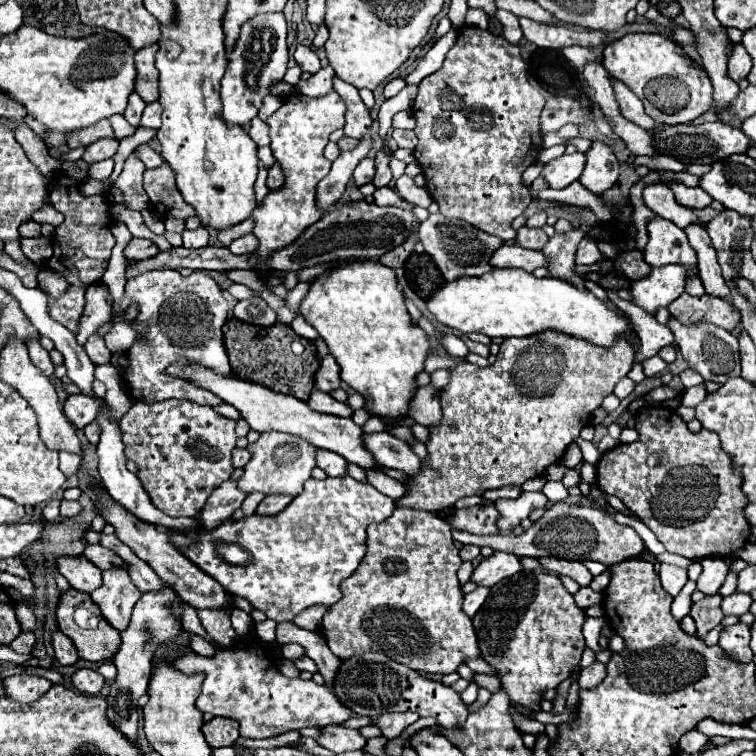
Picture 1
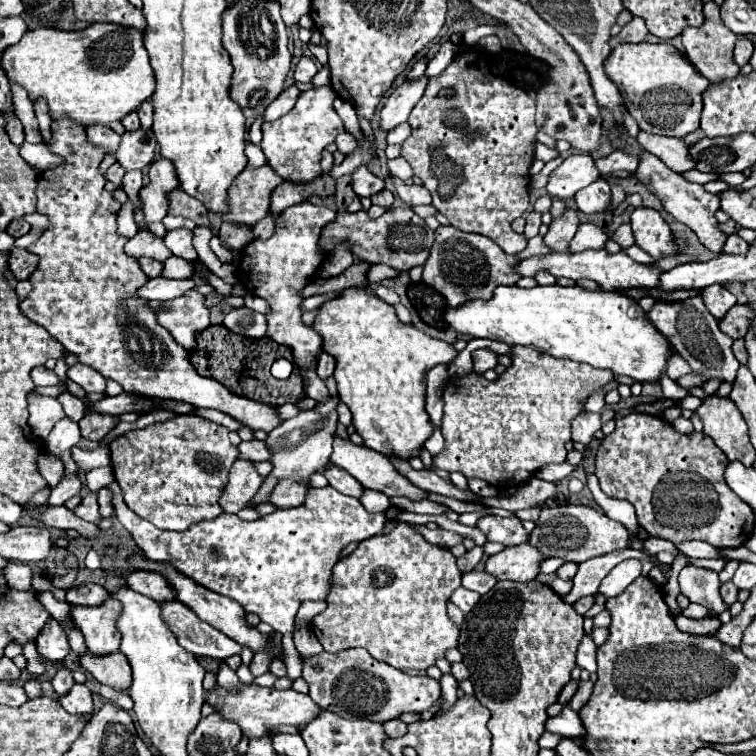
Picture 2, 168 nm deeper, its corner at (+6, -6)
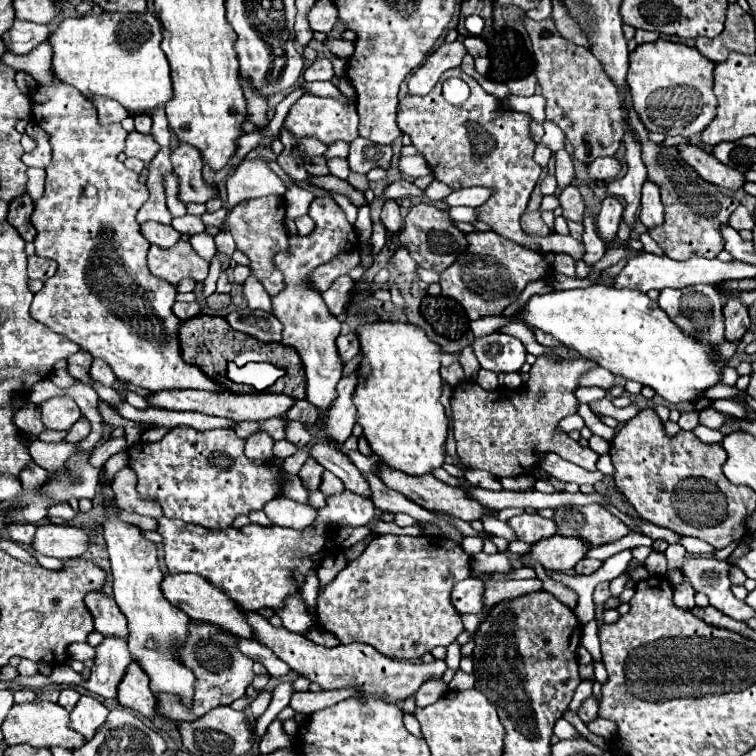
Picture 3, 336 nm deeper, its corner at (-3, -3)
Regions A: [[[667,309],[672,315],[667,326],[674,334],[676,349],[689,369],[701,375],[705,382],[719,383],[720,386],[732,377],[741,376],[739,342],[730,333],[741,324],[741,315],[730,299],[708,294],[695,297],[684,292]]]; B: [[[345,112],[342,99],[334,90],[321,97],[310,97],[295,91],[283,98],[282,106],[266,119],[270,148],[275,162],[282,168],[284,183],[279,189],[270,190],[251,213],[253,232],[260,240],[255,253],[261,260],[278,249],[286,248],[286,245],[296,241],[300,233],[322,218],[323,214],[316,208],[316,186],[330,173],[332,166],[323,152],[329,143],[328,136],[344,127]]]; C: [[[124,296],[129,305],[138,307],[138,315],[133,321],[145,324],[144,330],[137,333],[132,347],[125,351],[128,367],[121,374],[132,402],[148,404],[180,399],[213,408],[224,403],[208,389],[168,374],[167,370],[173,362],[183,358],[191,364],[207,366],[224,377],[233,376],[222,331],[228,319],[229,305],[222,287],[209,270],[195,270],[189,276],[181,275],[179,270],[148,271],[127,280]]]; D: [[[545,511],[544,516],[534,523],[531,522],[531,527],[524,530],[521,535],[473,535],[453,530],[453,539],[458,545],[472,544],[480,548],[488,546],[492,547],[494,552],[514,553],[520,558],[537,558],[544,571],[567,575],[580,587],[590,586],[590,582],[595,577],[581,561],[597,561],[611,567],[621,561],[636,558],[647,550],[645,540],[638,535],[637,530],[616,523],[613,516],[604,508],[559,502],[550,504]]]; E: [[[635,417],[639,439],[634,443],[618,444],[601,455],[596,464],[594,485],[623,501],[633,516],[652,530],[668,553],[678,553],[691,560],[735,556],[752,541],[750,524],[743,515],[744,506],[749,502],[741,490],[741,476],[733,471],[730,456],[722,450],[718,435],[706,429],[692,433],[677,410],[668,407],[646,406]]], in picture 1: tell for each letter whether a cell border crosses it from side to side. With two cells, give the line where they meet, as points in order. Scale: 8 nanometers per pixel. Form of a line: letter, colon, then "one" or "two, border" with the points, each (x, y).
A: two, border (672, 318), (683, 324), (699, 322), (716, 324), (729, 332)
B: one
C: one
D: two, border (537, 558), (541, 556), (558, 556), (580, 562)
E: one

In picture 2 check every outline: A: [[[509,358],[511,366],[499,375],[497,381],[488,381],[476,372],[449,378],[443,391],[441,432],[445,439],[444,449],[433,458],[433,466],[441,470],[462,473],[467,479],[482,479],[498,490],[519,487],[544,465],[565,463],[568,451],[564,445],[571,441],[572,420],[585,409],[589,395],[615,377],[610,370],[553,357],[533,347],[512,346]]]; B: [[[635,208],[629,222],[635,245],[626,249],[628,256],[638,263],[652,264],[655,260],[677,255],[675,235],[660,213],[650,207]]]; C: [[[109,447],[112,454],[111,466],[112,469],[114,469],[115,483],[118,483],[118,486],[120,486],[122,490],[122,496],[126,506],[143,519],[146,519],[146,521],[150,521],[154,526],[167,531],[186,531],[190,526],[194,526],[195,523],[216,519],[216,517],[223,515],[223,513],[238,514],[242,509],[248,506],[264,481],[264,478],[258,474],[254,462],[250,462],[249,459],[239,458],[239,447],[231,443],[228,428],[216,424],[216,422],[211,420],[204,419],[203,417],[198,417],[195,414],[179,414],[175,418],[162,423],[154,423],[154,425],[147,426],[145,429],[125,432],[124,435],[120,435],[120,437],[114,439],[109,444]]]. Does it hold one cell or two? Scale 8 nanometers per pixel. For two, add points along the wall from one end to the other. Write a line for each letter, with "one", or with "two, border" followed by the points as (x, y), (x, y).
A: one
B: two, border (635, 244), (645, 250), (654, 260)
C: two, border (239, 458), (229, 468), (228, 478), (219, 499), (219, 505), (223, 512)

